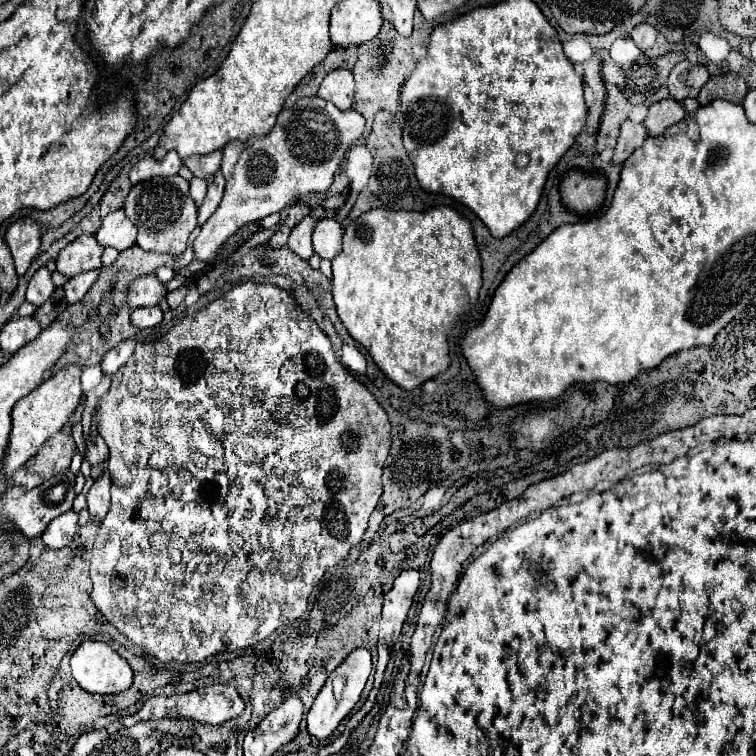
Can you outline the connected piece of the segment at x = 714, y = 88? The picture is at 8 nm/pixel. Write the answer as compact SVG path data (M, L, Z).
M724 72L720 76L710 76L710 80L702 86L698 94L698 102L708 104L716 98L742 102L746 94L748 94L748 84L744 82L744 78L734 72Z

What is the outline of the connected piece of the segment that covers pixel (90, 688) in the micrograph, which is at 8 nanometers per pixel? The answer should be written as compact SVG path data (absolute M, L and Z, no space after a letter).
M84 640L70 660L72 676L90 694L116 694L132 684L132 668L106 642Z

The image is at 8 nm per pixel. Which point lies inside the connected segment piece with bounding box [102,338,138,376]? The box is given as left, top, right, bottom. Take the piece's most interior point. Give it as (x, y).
(113, 359)

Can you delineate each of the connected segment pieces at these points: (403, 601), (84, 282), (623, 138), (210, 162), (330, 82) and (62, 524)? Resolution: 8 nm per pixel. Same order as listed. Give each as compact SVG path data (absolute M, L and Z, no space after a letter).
M408 568L400 572L394 580L392 590L384 596L382 618L380 618L380 636L378 636L378 662L376 662L376 678L382 678L384 668L390 658L390 648L402 632L402 624L412 606L412 598L420 586L418 572Z
M92 270L92 272L84 272L84 274L78 274L74 278L70 278L66 284L64 284L64 292L66 292L66 300L70 304L78 302L80 298L84 298L84 294L88 292L88 288L94 284L94 280L98 278L100 270Z
M624 120L620 136L618 136L618 144L614 148L612 164L622 164L636 148L640 148L644 144L646 138L648 138L648 130L646 130L644 124L636 124L632 120Z
M214 150L212 154L206 154L206 156L190 156L184 160L184 164L198 178L206 178L214 174L220 168L220 162L222 162L222 150Z
M348 68L332 70L320 84L318 96L324 100L334 102L340 110L348 110L352 106L352 98L356 94L354 76Z
M68 510L48 524L48 528L42 534L42 540L46 542L48 548L54 548L54 550L64 548L72 542L76 528L78 528L78 514L74 510Z

